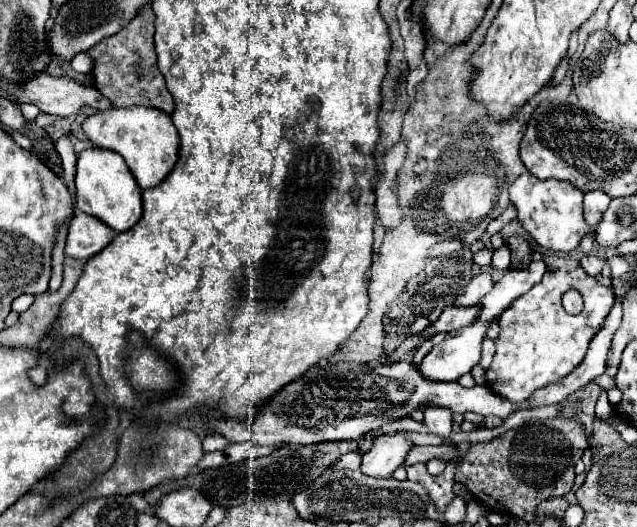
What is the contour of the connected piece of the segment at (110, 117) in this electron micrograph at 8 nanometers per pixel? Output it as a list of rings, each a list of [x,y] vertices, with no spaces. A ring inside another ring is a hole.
[[[127,107],[101,111],[87,117],[83,129],[85,135],[95,143],[95,147],[111,149],[123,155],[141,189],[159,185],[173,171],[179,159],[179,133],[171,117],[153,107]]]

